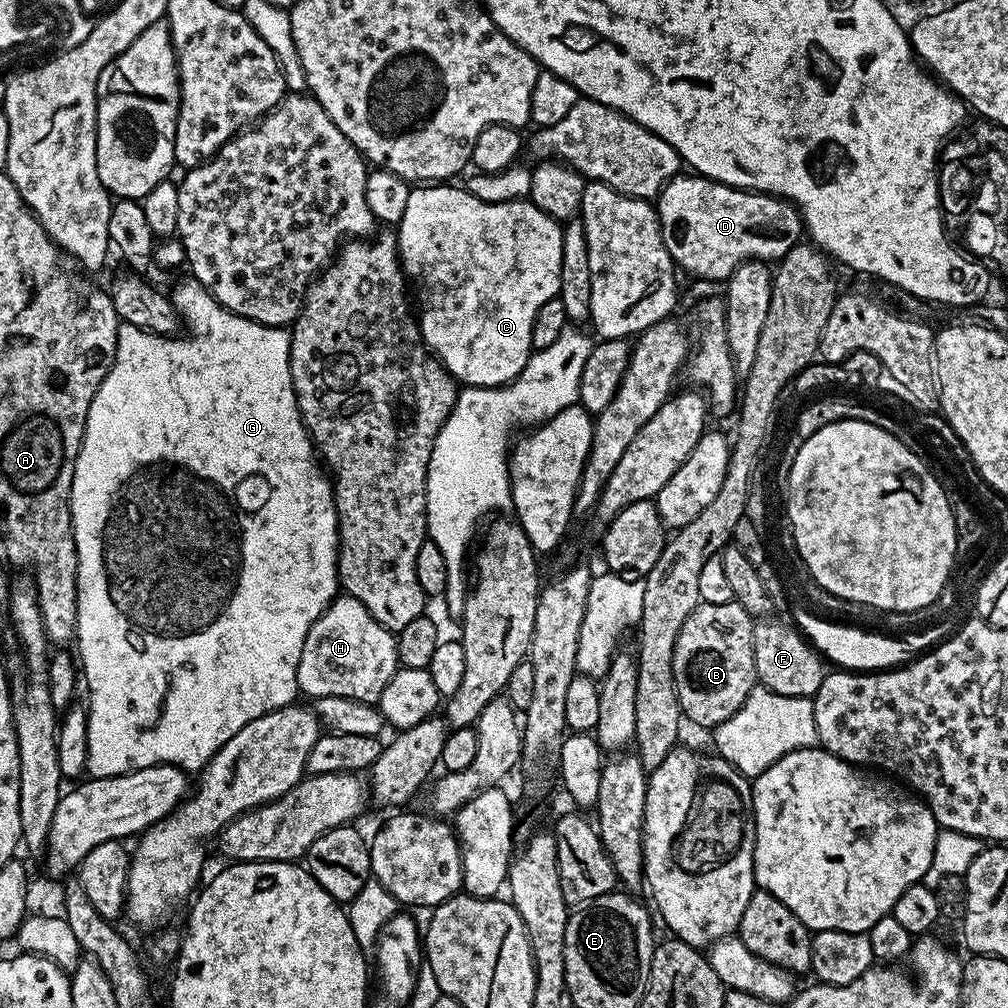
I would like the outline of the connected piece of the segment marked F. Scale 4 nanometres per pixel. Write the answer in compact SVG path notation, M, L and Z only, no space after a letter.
M764 618L753 623L756 678L763 687L769 688L774 694L790 698L811 698L824 681L825 661L820 652L791 623L788 624L779 624L776 618Z

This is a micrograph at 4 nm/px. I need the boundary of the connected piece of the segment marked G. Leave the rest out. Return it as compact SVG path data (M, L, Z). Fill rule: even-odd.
M185 278L185 280L184 280L184 281L182 281L182 282L181 282L181 284L180 284L180 285L178 285L178 286L177 286L177 288L176 288L176 289L174 289L174 290L173 290L173 292L172 292L172 293L171 293L171 292L170 292L170 299L171 299L171 302L172 302L172 305L174 305L174 306L175 306L175 308L176 308L176 310L177 310L177 312L179 312L179 314L180 314L180 319L181 319L181 321L183 321L183 323L184 323L184 324L185 324L185 325L186 325L186 332L187 332L187 328L188 328L188 336L184 336L184 335L185 335L185 334L180 334L180 335L177 335L177 336L176 336L176 337L175 337L175 338L173 338L173 337L171 337L171 336L159 336L159 335L158 335L158 334L154 334L154 333L153 333L153 332L147 332L147 331L146 331L146 330L142 330L142 329L141 329L141 328L139 328L139 327L138 327L138 326L130 326L130 325L129 325L129 324L125 324L125 323L121 323L121 326L120 326L120 329L119 329L119 330L118 330L118 346L117 346L117 347L116 347L116 357L115 357L115 358L114 358L114 362L113 362L113 363L112 363L112 365L111 365L111 366L110 366L110 370L109 370L109 371L108 371L108 373L107 373L107 374L106 374L106 378L105 378L105 379L104 379L104 381L103 381L103 382L102 382L102 386L98 386L98 394L94 394L94 402L93 402L93 403L92 403L92 405L91 405L91 406L90 406L90 410L89 410L89 411L88 411L88 417L87 417L87 418L86 418L86 430L85 430L85 431L84 431L84 441L83 441L83 442L82 442L82 446L81 446L81 447L80 447L80 453L79 453L79 454L78 454L78 458L77 458L77 459L76 459L76 465L75 465L75 466L74 466L74 482L73 482L73 483L72 483L72 499L71 499L71 501L70 501L70 503L71 503L71 506L72 506L72 537L73 537L73 538L74 538L74 542L75 542L75 543L76 543L76 553L77 553L77 554L78 554L78 574L77 574L77 575L76 575L76 581L77 581L77 582L78 582L78 622L77 622L77 623L76 623L76 639L75 639L75 643L76 643L76 644L77 644L77 645L79 645L79 644L80 644L80 654L79 654L79 652L78 652L78 664L79 664L79 667L80 667L80 668L81 668L81 669L82 669L82 680L83 680L83 683L84 683L84 680L85 680L85 682L86 682L86 683L88 683L88 700L87 700L87 699L86 699L86 707L87 707L87 709L88 709L88 753L87 753L87 754L86 754L86 762L87 762L87 763L88 763L88 766L87 766L87 769L86 769L86 772L87 772L87 775L88 775L88 776L89 776L89 777L92 777L92 778L110 778L110 777L111 777L111 776L124 776L124 775L125 775L125 774L127 774L127 773L128 773L128 772L133 772L133 771L134 771L134 770L142 770L142 769L143 769L143 768L149 768L149 767L150 767L150 766L154 766L154 765L155 765L155 764L173 764L173 765L174 765L174 767L175 767L175 768L183 768L183 769L184 769L184 771L185 771L185 772L187 772L187 773L189 773L189 774L196 774L196 773L199 773L199 771L200 771L200 769L201 769L201 768L204 768L204 767L206 767L206 765L208 765L208 763L209 763L209 762L210 762L210 758L211 758L211 757L212 757L212 756L213 756L213 755L214 755L214 754L215 754L215 753L216 753L216 751L217 751L217 750L218 750L218 749L219 749L219 748L221 748L221 747L222 747L222 746L226 746L226 742L230 742L230 738L234 738L234 734L238 734L238 730L242 730L242 726L246 726L246 725L247 725L247 724L249 724L249 723L250 723L250 722L254 722L254 718L258 718L258 717L259 717L259 716L265 716L265 715L266 715L266 714L267 714L267 713L268 713L268 712L273 712L273 711L274 711L274 710L278 710L278 709L279 709L279 708L286 708L286 707L289 707L289 705L291 705L291 704L292 704L292 703L293 703L293 701L295 701L295 700L292 700L292 699L294 699L294 698L295 698L295 696L298 696L298 693L299 693L299 692L300 692L300 687L299 687L299 686L298 686L298 662L299 662L299 661L300 661L300 659L301 659L301 658L302 658L302 646L303 646L303 645L304 645L304 643L305 643L305 642L306 642L306 634L310 634L310 626L314 626L314 622L315 622L315 621L316 621L316 620L317 620L317 619L318 619L318 618L319 618L319 616L321 616L321 614L323 614L323 613L324 613L324 611L325 611L325 610L326 610L326 609L328 609L328 608L329 608L329 607L330 607L330 605L331 605L331 604L332 604L332 602L333 602L333 600L335 600L335 599L336 599L336 597L337 597L337 595L338 595L338 589L339 589L339 588L340 588L340 578L339 578L339 576L337 576L337 575L336 575L336 555L338 555L338 553L339 553L339 552L340 552L340 527L339 527L339 526L338 526L338 522L337 522L337 521L336 521L336 497L335 497L335 496L333 496L333 495L332 495L332 482L331 482L331 479L329 479L329 477L328 477L328 476L327 476L327 475L326 475L326 472L325 472L325 469L324 469L324 468L323 468L323 467L321 467L321 465L320 465L320 464L319 464L319 463L318 463L318 456L317 456L317 453L316 453L316 452L315 452L315 451L314 451L314 445L313 445L313 442L312 442L312 437L311 437L311 436L309 436L309 434L308 434L308 429L307 429L307 428L305 428L305 426L304 426L304 419L303 419L303 418L302 418L302 417L300 417L300 407L299 407L299 406L297 406L297 404L296 404L296 395L295 395L295 394L294 394L294 386L293 386L293 385L292 385L292 379L291 379L291 378L290 378L290 342L291 342L291 341L292 341L292 338L291 338L291 335L290 335L290 332L289 332L289 329L288 329L288 328L287 328L287 327L283 327L283 328L275 328L275 327L274 327L274 326L266 326L266 325L265 325L265 324L259 324L259 323L258 323L258 322L254 322L254 321L253 321L253 320L251 320L251 319L250 319L250 318L242 318L242 317L241 317L241 316L239 316L239 315L238 315L238 314L234 314L234 313L233 313L233 312L231 312L231 311L230 311L230 310L226 310L226 309L225 309L225 308L224 308L224 307L222 307L222 306L221 306L221 305L220 305L220 304L219 304L219 303L218 303L218 302L217 302L217 300L216 300L216 299L214 299L214 298L213 298L213 296L211 296L211 294L210 294L210 293L208 293L208 291L207 291L207 290L206 290L206 289L205 289L205 288L203 288L203 286L202 286L202 285L201 285L201 284L200 284L200 283L199 283L199 282L198 282L198 281L197 281L197 280L194 280L194 279L191 279L191 278Z

